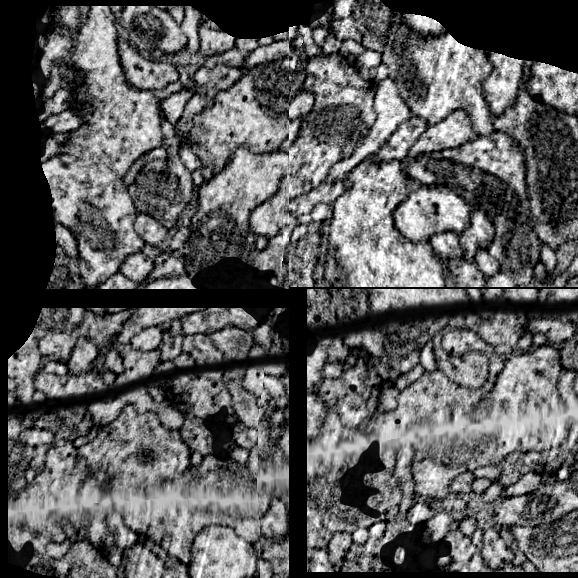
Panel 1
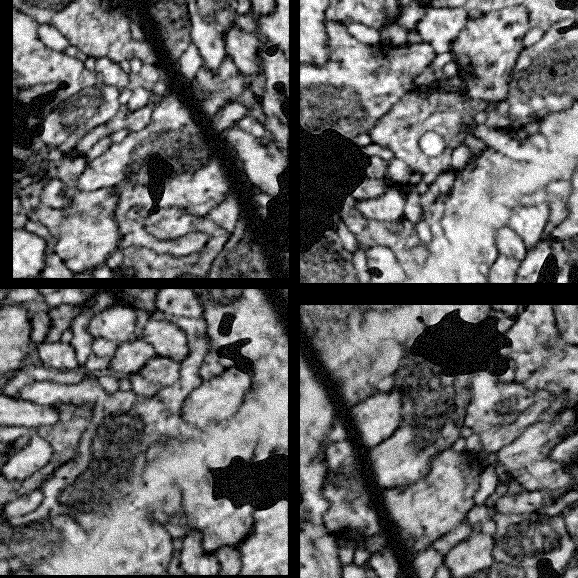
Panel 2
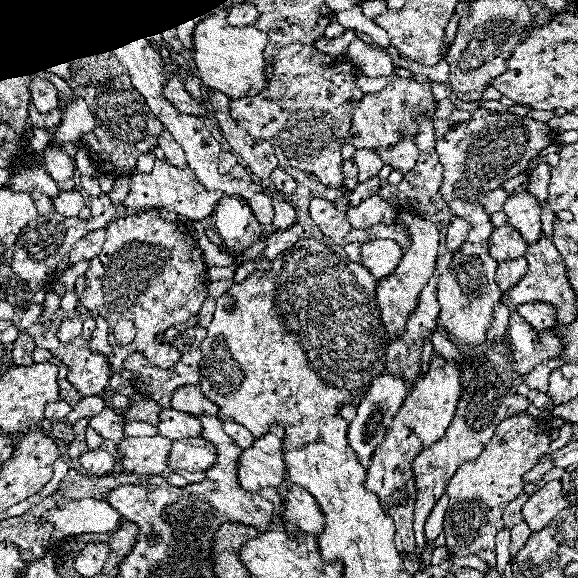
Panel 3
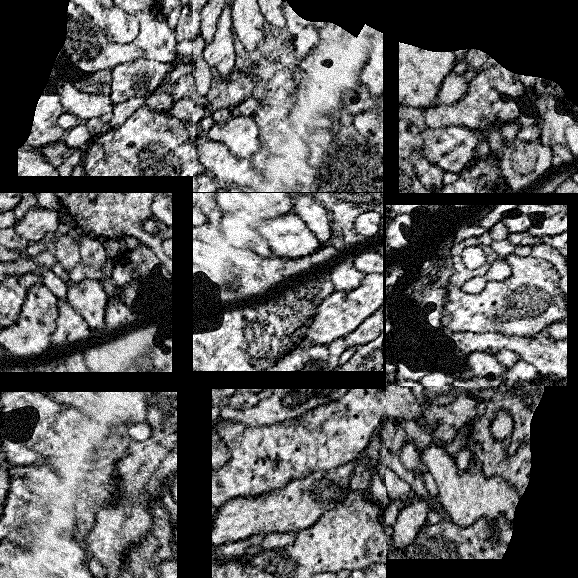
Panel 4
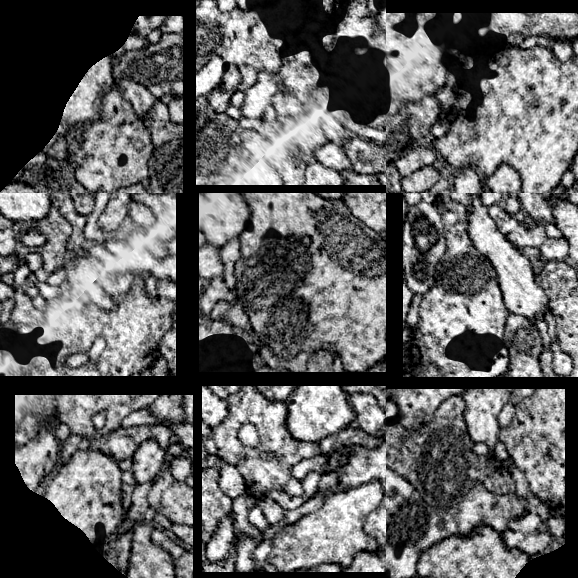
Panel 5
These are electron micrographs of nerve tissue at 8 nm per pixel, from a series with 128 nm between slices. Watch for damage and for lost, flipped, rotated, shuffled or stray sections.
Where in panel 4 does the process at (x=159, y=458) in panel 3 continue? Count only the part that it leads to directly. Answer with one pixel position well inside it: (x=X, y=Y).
(x=31, y=340)

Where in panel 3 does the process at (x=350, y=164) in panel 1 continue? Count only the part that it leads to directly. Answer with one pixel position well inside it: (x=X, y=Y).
(x=384, y=400)

